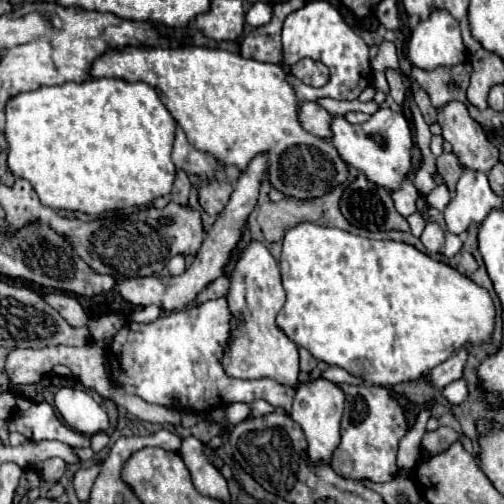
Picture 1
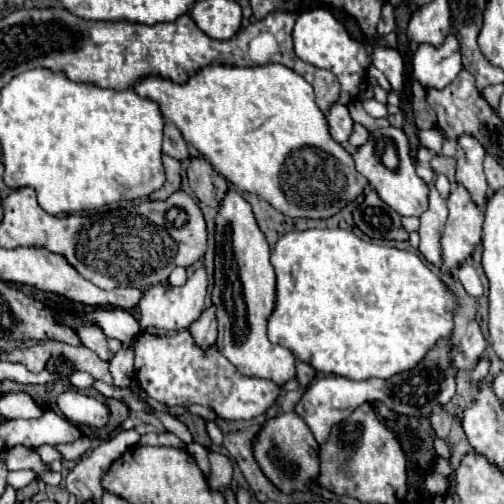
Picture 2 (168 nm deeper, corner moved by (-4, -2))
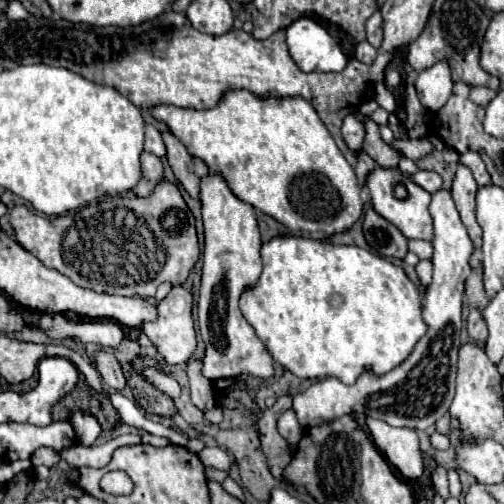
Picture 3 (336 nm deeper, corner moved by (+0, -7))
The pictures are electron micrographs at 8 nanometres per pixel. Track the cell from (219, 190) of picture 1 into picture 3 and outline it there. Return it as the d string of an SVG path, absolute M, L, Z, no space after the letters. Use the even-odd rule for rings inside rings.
M163 132L163 140L167 146L167 160L175 172L175 178L181 182L181 186L193 200L199 200L201 178L209 174L207 164L199 158L193 158L171 132Z

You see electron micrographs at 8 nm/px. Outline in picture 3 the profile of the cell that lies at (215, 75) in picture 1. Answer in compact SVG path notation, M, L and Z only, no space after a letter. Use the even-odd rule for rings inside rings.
M233 88L227 90L219 104L209 110L159 104L149 108L149 114L167 124L171 134L191 152L191 156L203 160L211 172L219 174L239 200L269 214L293 234L335 234L353 226L363 214L359 180L353 168L337 148L331 132L319 120L315 108L311 108L311 104L301 96L255 96L245 88Z

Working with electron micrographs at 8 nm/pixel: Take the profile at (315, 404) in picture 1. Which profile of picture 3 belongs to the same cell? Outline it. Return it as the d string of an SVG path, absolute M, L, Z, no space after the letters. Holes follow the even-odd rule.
M439 190L431 198L429 212L433 216L433 282L427 288L423 320L427 322L427 334L417 342L411 356L383 376L361 374L353 386L345 386L337 378L323 378L309 386L305 392L293 396L293 410L303 428L313 428L343 414L367 414L385 420L391 426L405 426L425 430L433 426L451 406L455 396L455 368L461 334L461 302L465 292L465 280L471 274L469 258L473 244L465 224L459 218L451 192ZM425 352L425 356L423 356ZM425 358L425 368L423 368ZM441 394L441 402L439 402Z

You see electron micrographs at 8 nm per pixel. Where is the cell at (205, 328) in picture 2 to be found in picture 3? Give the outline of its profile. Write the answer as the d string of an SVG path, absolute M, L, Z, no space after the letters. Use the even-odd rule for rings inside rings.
M191 358L187 364L185 364L185 370L187 370L187 376L189 376L189 384L191 384L191 400L193 404L205 412L209 408L215 406L215 394L213 394L213 384L211 380L207 380L203 376L203 360L197 360L197 358Z

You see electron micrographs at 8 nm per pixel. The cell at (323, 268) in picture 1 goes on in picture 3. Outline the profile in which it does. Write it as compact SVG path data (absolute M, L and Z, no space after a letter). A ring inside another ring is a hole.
M277 236L277 238L271 238L269 242L263 244L261 258L263 258L263 274L261 274L259 282L255 284L255 288L249 290L249 296L247 296L247 290L245 290L245 294L241 296L239 306L241 306L241 312L247 318L247 322L253 326L253 330L257 332L257 336L269 348L273 360L279 362L285 370L293 372L295 376L301 376L301 378L327 378L327 376L335 376L335 378L343 380L343 384L355 384L355 380L363 372L375 372L375 376L383 376L383 374L391 372L393 368L397 368L399 364L403 364L403 360L407 360L407 356L413 352L415 344L427 332L427 324L423 320L421 294L419 294L417 284L413 284L409 280L409 276L405 274L405 270L401 266L385 260L383 256L377 256L377 254L369 250L359 248L359 246L337 246L337 244L313 240L313 238L307 238L307 236Z

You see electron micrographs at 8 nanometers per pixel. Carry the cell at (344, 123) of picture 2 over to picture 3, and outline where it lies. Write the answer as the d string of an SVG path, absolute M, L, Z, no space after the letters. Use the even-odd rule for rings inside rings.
M353 114L345 116L343 126L341 126L341 134L343 134L345 144L347 144L351 150L359 150L361 144L363 144L363 136L365 136L363 122L359 122Z

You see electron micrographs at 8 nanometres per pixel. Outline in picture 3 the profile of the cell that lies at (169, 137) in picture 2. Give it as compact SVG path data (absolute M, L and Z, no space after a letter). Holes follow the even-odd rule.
M153 124L145 126L145 152L151 152L151 154L155 154L159 158L167 154L163 138L161 138L161 132Z

